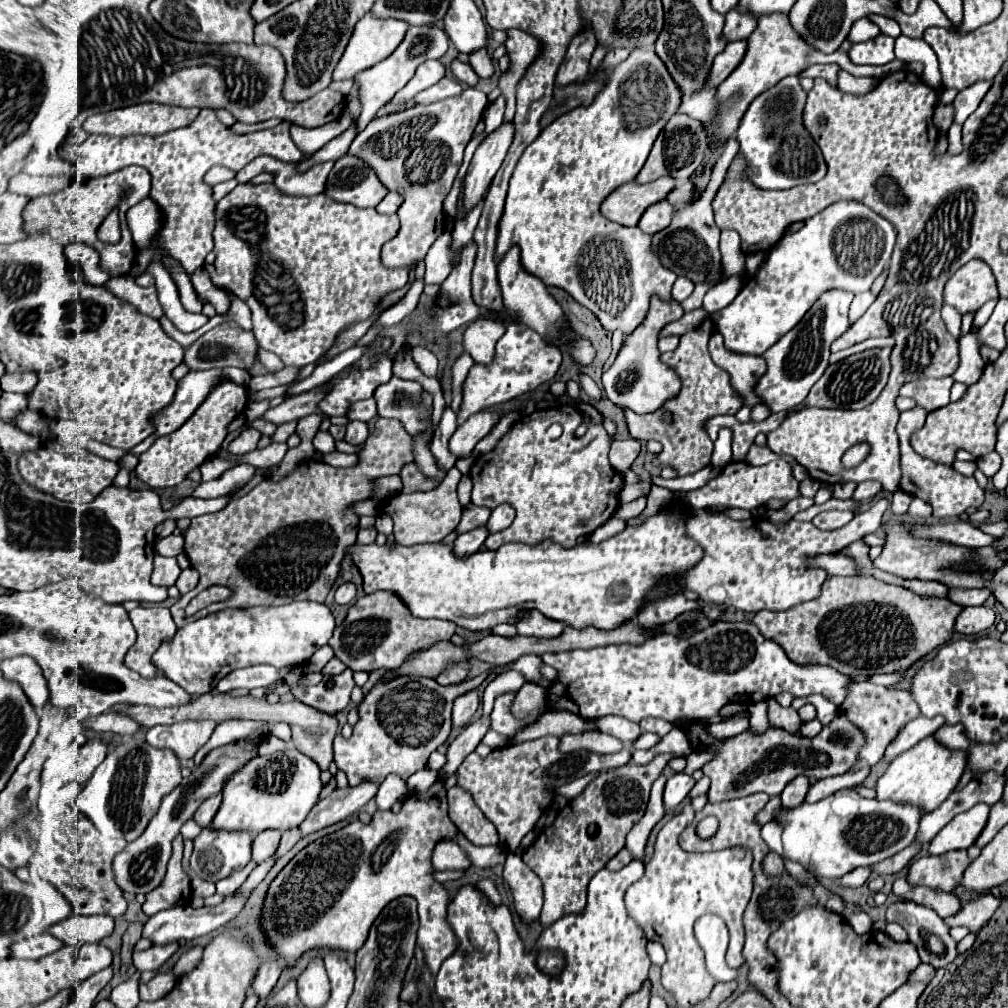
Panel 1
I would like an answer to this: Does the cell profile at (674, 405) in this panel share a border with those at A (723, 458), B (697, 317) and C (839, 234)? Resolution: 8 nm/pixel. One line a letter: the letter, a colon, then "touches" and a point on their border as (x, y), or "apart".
A: touches (711, 453)
B: touches (695, 327)
C: touches (713, 322)

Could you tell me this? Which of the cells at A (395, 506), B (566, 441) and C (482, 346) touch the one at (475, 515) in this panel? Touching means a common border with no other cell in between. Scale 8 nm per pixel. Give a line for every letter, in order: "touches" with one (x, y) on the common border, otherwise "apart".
A: touches (460, 518)
B: touches (480, 505)
C: apart

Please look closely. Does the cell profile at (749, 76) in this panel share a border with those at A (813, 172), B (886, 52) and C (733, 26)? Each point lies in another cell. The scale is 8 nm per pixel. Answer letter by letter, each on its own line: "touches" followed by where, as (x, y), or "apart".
A: touches (758, 95)
B: touches (868, 64)
C: touches (754, 28)

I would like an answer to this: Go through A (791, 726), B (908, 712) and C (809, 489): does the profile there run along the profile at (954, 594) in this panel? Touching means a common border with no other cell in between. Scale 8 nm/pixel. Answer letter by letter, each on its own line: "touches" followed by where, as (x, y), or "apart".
A: apart
B: apart
C: apart

